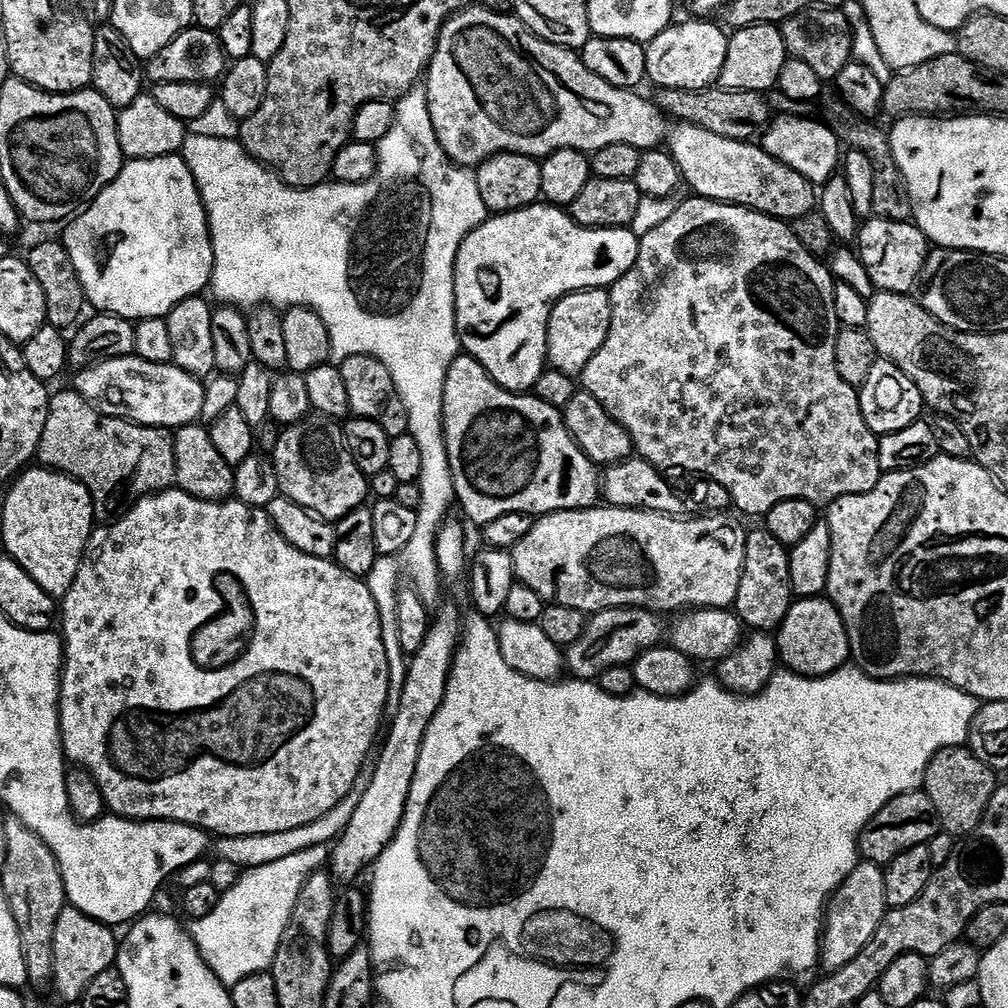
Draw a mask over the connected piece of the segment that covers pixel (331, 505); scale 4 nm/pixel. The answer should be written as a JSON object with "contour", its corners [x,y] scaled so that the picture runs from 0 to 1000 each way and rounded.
{"contour":[[[307,411],[303,417],[287,421],[279,429],[282,430],[274,437],[274,449],[269,449],[268,455],[274,461],[281,491],[287,492],[296,498],[296,502],[308,506],[313,512],[330,518],[363,500],[367,492],[366,473],[355,466],[334,418]]]}

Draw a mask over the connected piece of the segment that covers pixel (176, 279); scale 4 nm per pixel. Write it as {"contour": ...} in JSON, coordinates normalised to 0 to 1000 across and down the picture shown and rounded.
{"contour":[[[182,154],[158,155],[148,159],[127,159],[122,169],[66,223],[62,241],[69,252],[69,260],[73,260],[73,268],[83,286],[86,301],[95,305],[94,309],[108,313],[120,313],[122,317],[138,319],[149,315],[163,315],[177,304],[177,300],[188,298],[190,294],[198,294],[207,285],[212,264],[212,248],[210,247],[210,229],[206,226],[206,209],[198,195],[196,185],[192,181],[192,173],[185,165]]]}

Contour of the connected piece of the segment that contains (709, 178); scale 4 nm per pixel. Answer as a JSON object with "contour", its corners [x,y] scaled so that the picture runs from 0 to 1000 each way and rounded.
{"contour":[[[672,122],[666,128],[661,147],[667,152],[678,182],[684,183],[690,189],[688,191],[695,198],[711,198],[717,202],[731,202],[737,206],[747,206],[750,210],[779,220],[788,220],[792,216],[811,209],[812,190],[808,184],[783,163],[777,163],[763,151],[758,150],[753,142],[716,137],[712,133],[704,133],[688,123]]]}

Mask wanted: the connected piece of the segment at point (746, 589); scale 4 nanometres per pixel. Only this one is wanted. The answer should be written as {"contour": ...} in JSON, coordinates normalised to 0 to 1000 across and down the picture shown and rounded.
{"contour":[[[754,522],[754,525],[743,527],[740,538],[740,558],[736,565],[736,573],[732,577],[732,589],[728,606],[734,612],[734,618],[745,621],[747,624],[763,629],[769,628],[774,622],[774,618],[780,613],[780,609],[786,604],[788,598],[788,588],[784,577],[784,558],[782,553],[783,545],[768,530],[762,528],[761,523]]]}

